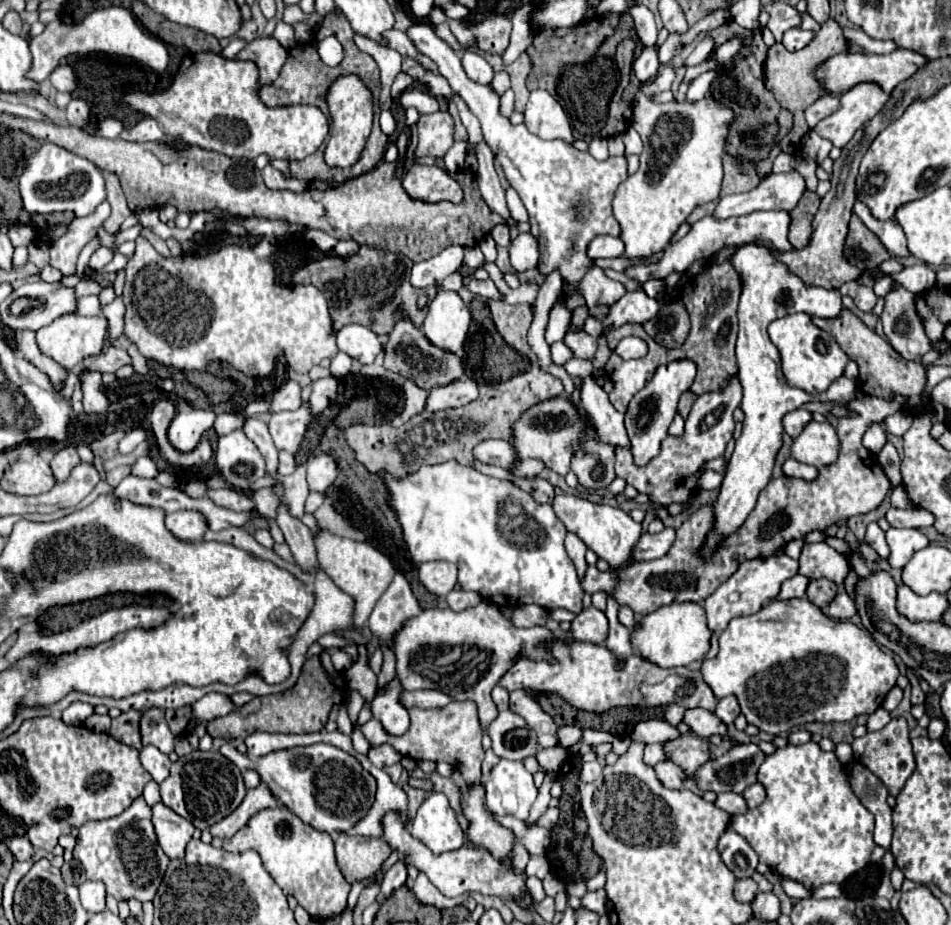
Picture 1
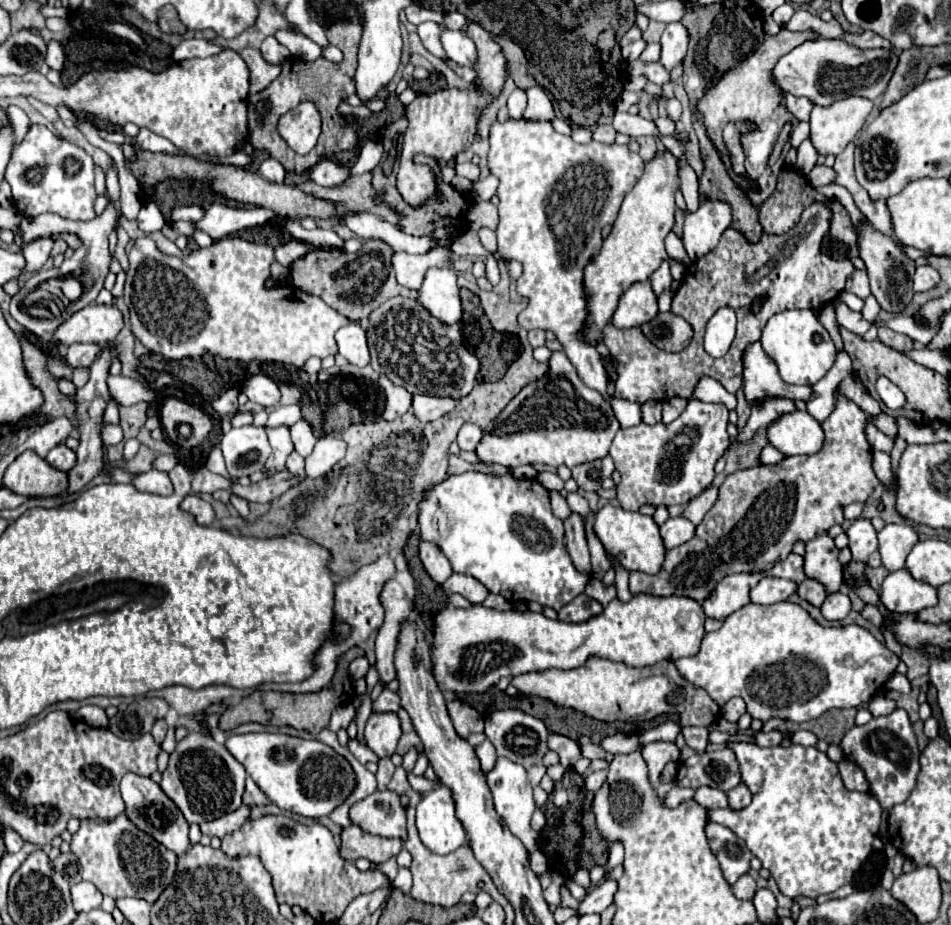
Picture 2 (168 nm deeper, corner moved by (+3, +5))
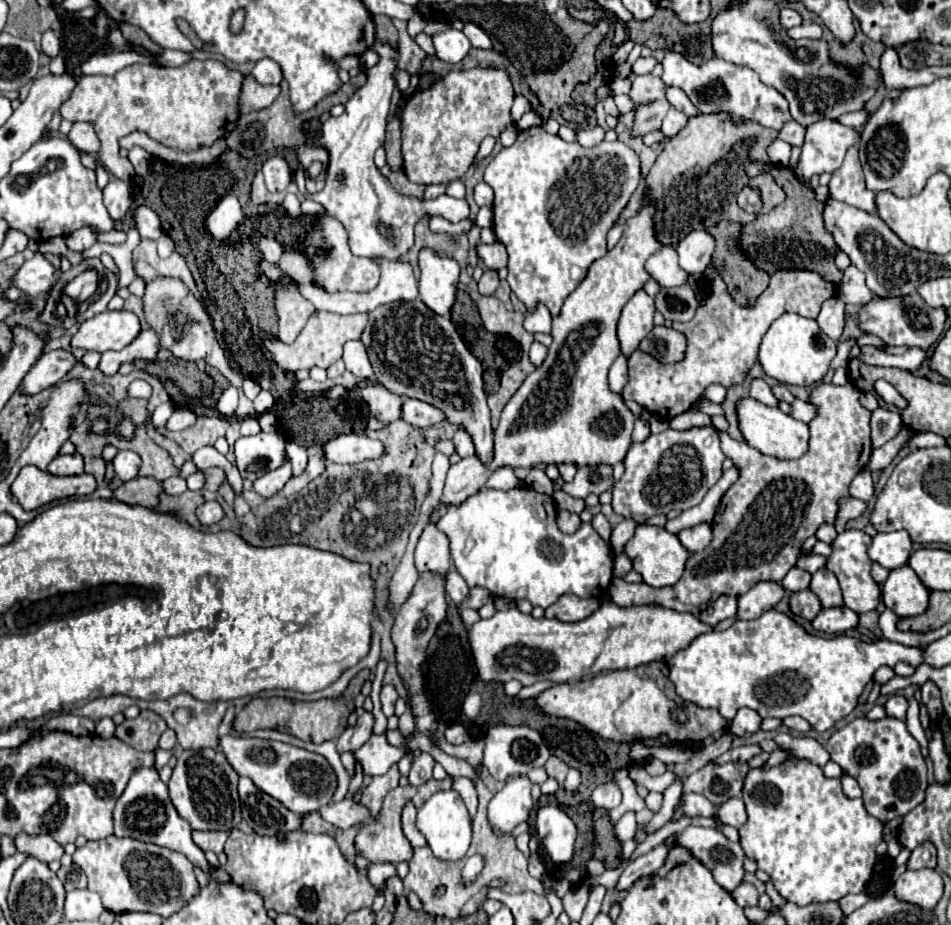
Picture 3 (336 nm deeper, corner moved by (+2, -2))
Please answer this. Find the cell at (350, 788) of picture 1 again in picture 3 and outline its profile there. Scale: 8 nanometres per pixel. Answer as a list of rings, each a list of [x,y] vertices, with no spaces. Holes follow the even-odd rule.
[[[223,735],[219,739],[219,747],[225,753],[229,765],[239,773],[249,777],[261,791],[281,801],[295,813],[311,813],[319,807],[327,805],[335,793],[337,779],[325,757],[293,747],[281,741],[265,741],[253,737],[235,737]]]

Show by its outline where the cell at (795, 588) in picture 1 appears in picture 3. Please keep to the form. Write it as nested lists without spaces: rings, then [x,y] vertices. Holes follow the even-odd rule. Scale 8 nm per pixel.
[[[757,583],[737,599],[737,619],[757,619],[763,611],[773,609],[783,595],[785,589],[779,583]]]

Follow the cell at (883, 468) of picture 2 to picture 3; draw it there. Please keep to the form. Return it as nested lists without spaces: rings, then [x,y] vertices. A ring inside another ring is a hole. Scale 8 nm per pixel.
[[[903,427],[891,441],[887,441],[883,447],[879,447],[879,449],[873,449],[873,453],[871,453],[871,459],[869,459],[869,469],[871,471],[875,471],[875,469],[883,469],[883,467],[887,467],[891,461],[893,461],[893,457],[909,443],[909,439],[913,437],[915,433],[913,431],[907,431],[907,427]]]

